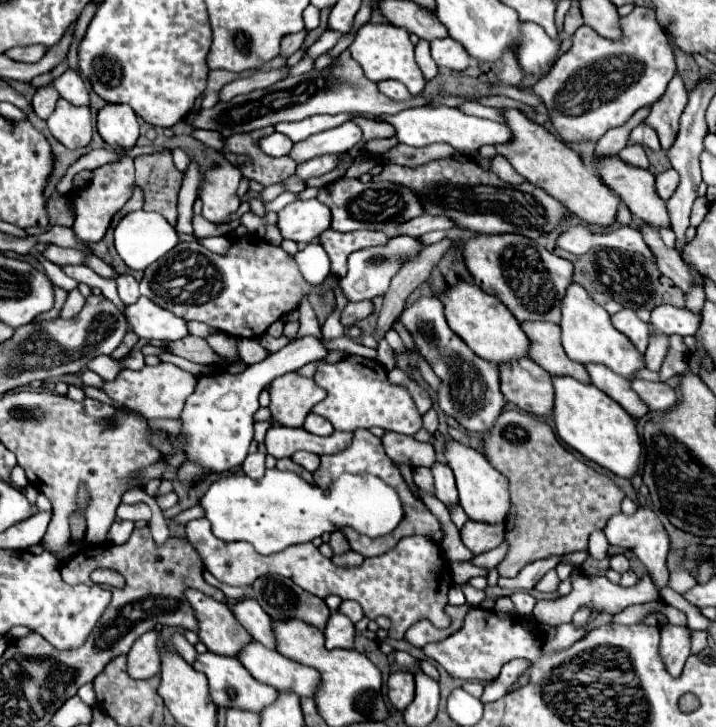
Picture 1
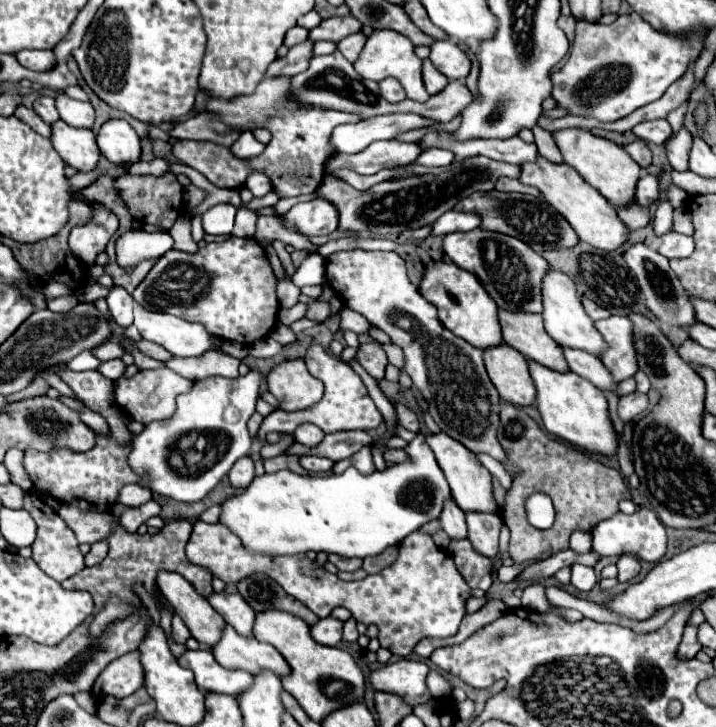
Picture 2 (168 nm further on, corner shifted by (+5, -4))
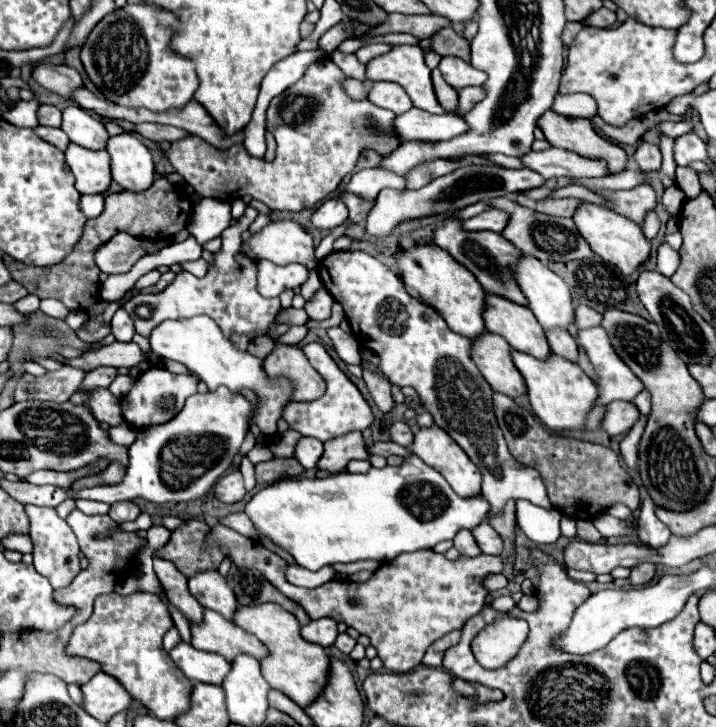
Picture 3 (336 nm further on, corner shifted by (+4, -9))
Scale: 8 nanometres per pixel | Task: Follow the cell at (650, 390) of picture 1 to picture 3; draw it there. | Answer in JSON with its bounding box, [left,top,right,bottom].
[602,400,640,436]

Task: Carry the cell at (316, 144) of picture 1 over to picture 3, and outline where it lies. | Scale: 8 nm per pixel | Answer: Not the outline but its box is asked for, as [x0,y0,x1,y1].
[394,108,466,142]

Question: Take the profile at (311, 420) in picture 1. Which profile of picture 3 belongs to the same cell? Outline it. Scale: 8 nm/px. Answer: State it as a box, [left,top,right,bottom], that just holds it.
[294,436,324,470]

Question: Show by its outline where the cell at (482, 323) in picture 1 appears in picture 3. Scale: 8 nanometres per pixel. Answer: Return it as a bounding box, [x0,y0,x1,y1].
[398,244,486,340]

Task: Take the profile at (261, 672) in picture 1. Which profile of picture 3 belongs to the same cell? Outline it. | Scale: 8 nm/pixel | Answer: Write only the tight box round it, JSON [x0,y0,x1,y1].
[192,610,268,662]

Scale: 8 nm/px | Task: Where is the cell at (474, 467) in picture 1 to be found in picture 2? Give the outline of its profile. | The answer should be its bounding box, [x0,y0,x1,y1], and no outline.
[427,433,497,513]

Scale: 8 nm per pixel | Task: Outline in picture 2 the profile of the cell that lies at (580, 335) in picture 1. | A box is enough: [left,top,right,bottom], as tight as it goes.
[541,269,605,355]

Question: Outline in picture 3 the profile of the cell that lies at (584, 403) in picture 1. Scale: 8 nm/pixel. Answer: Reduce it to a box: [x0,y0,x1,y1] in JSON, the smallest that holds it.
[512,352,598,432]

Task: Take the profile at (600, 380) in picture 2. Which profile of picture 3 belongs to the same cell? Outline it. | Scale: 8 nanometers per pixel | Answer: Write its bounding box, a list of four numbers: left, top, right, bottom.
[546,328,578,362]

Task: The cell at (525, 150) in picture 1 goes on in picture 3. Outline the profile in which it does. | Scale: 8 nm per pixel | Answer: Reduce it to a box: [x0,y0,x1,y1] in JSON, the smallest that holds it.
[572,202,650,276]

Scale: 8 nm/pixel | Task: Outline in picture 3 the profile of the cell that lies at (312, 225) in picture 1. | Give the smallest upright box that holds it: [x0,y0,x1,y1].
[310,198,348,230]

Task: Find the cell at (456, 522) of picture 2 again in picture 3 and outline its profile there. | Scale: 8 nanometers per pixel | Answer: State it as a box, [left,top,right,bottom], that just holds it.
[454,528,480,556]

